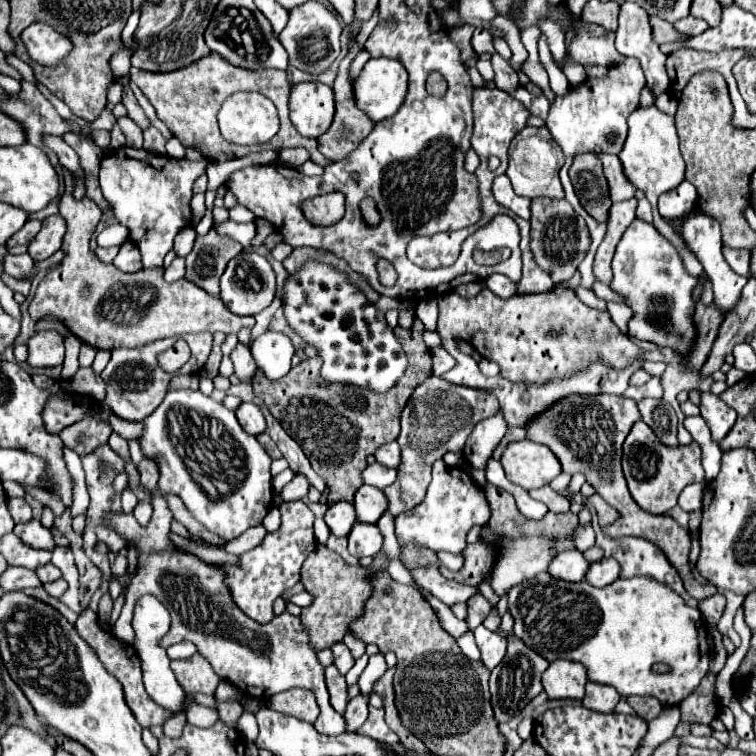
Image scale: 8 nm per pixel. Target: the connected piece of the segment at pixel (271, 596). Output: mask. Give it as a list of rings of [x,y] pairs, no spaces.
[[[294,500],[294,502],[284,502],[280,506],[280,512],[282,512],[282,526],[276,532],[266,534],[260,546],[242,554],[240,556],[242,566],[224,566],[226,582],[230,586],[236,606],[246,616],[250,616],[260,624],[266,624],[274,618],[272,612],[274,600],[286,588],[292,588],[296,582],[300,582],[302,562],[316,548],[316,538],[312,532],[312,524],[314,524],[312,510],[302,500]]]

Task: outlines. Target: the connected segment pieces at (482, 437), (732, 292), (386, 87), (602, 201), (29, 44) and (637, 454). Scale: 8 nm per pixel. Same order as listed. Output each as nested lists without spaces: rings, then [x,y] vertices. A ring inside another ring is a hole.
[[[496,412],[494,416],[476,424],[476,428],[468,436],[468,442],[462,450],[464,460],[470,466],[470,476],[482,492],[486,490],[486,464],[492,458],[492,452],[496,450],[500,440],[504,438],[506,430],[508,430],[508,424],[502,412]]]
[[[692,214],[692,218],[688,218],[688,222],[684,222],[682,236],[688,242],[694,256],[702,262],[704,272],[708,274],[708,278],[710,278],[710,282],[714,286],[714,302],[720,302],[720,306],[724,306],[724,310],[732,310],[732,306],[736,306],[736,298],[740,298],[740,290],[744,288],[744,284],[748,280],[744,276],[738,276],[728,266],[728,262],[724,260],[722,242],[720,242],[720,228],[716,226],[716,222],[712,222],[710,218],[702,218],[700,214]]]
[[[370,58],[366,62],[366,66],[362,68],[360,76],[354,80],[354,90],[356,90],[356,102],[358,102],[360,110],[364,110],[374,122],[380,122],[380,120],[386,120],[388,116],[396,114],[398,108],[402,106],[406,90],[408,90],[408,72],[400,60]]]
[[[580,154],[580,158],[574,158],[570,166],[570,180],[582,208],[594,220],[606,222],[612,200],[600,158],[596,154]]]
[[[36,22],[36,26],[28,26],[28,30],[22,32],[22,40],[26,44],[28,54],[44,66],[56,64],[60,58],[64,58],[64,54],[72,50],[72,44],[66,36],[58,34],[42,22]]]
[[[642,420],[636,422],[624,442],[622,468],[628,482],[628,490],[636,504],[650,514],[664,514],[676,506],[676,500],[684,486],[694,482],[704,482],[704,470],[700,464],[700,444],[692,442],[688,446],[666,446]]]

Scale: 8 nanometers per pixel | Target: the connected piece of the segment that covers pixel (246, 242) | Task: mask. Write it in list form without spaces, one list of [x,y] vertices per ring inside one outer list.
[[[224,220],[224,222],[214,222],[214,230],[220,236],[228,236],[236,242],[240,242],[242,246],[250,246],[250,240],[256,236],[256,224],[248,222],[248,224],[238,224],[232,220]]]

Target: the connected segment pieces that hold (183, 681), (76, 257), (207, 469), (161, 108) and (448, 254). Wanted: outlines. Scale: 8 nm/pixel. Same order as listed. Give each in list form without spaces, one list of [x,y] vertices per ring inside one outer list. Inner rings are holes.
[[[194,652],[186,660],[174,660],[170,666],[172,666],[172,672],[176,674],[178,684],[186,690],[186,700],[192,700],[192,694],[196,692],[214,696],[214,690],[220,678],[202,654]]]
[[[64,192],[60,198],[60,214],[68,226],[62,244],[64,258],[38,284],[36,296],[28,308],[32,320],[52,314],[72,334],[82,338],[82,342],[100,350],[142,346],[160,338],[182,336],[190,332],[238,334],[242,328],[254,328],[254,316],[232,314],[218,296],[210,296],[184,278],[168,284],[162,278],[162,270],[124,274],[112,264],[104,266],[102,262],[96,262],[96,256],[88,246],[90,234],[94,234],[102,218],[102,210],[96,206],[96,202],[88,198],[76,202]]]
[[[190,388],[188,390],[168,390],[162,404],[144,420],[144,426],[146,426],[144,438],[140,446],[142,446],[144,456],[156,460],[160,468],[160,486],[166,486],[166,488],[170,486],[170,490],[166,492],[180,496],[186,508],[192,512],[192,516],[198,522],[202,522],[210,532],[226,540],[232,540],[232,538],[238,538],[248,528],[262,524],[274,500],[274,490],[270,484],[272,458],[258,444],[256,436],[246,434],[242,430],[232,410],[224,408],[222,404],[214,402],[212,398],[204,396],[198,390],[190,390]],[[206,422],[208,422],[208,434],[186,434],[188,430],[198,430],[200,424],[206,426]],[[212,484],[224,484],[224,496],[214,492]]]
[[[210,52],[208,56],[192,62],[192,66],[168,72],[168,74],[148,74],[144,70],[136,70],[130,68],[130,80],[142,90],[142,94],[148,98],[148,102],[154,106],[156,116],[168,126],[168,130],[172,132],[174,138],[178,138],[186,148],[202,148],[208,150],[208,160],[210,162],[226,162],[226,160],[234,160],[234,158],[242,158],[250,152],[260,152],[260,150],[284,150],[284,148],[296,148],[302,146],[310,152],[312,162],[320,164],[322,168],[326,168],[328,164],[332,164],[328,158],[324,158],[318,148],[316,148],[316,140],[312,138],[304,138],[300,136],[288,116],[288,96],[290,96],[290,82],[286,78],[284,70],[276,70],[276,68],[268,68],[268,70],[244,70],[238,66],[232,66],[228,60],[224,60],[220,54]],[[238,90],[250,90],[250,92],[260,92],[264,96],[268,96],[274,106],[278,108],[280,114],[280,132],[266,144],[258,144],[258,146],[236,146],[226,142],[220,134],[218,134],[218,120],[216,114],[220,110],[220,104],[234,92]]]
[[[480,224],[472,228],[464,228],[458,232],[440,232],[432,236],[414,236],[408,244],[408,258],[420,268],[442,268],[452,266],[458,256],[462,242],[474,234],[480,228]]]

